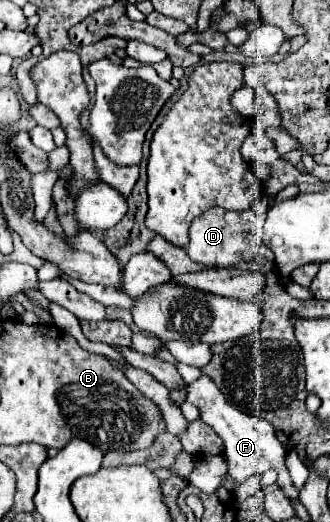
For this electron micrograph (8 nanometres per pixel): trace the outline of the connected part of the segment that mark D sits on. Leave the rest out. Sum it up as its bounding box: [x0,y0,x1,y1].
[187,207,261,267]

